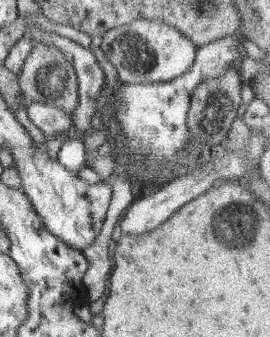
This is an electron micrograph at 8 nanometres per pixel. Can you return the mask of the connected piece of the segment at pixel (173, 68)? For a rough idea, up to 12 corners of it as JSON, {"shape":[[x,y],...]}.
{"shape":[[164,22],[106,32],[102,51],[124,83],[188,72],[197,47]]}

